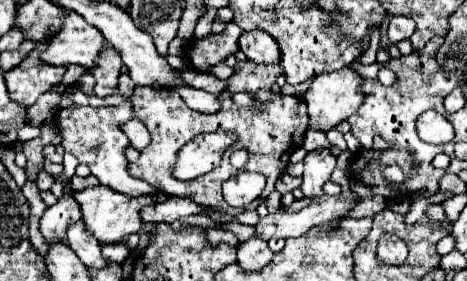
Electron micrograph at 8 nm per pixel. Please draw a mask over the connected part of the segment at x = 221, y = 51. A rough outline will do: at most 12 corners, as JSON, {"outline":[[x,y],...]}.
{"outline":[[233,21],[219,35],[187,45],[195,71],[233,55],[241,27]]}

